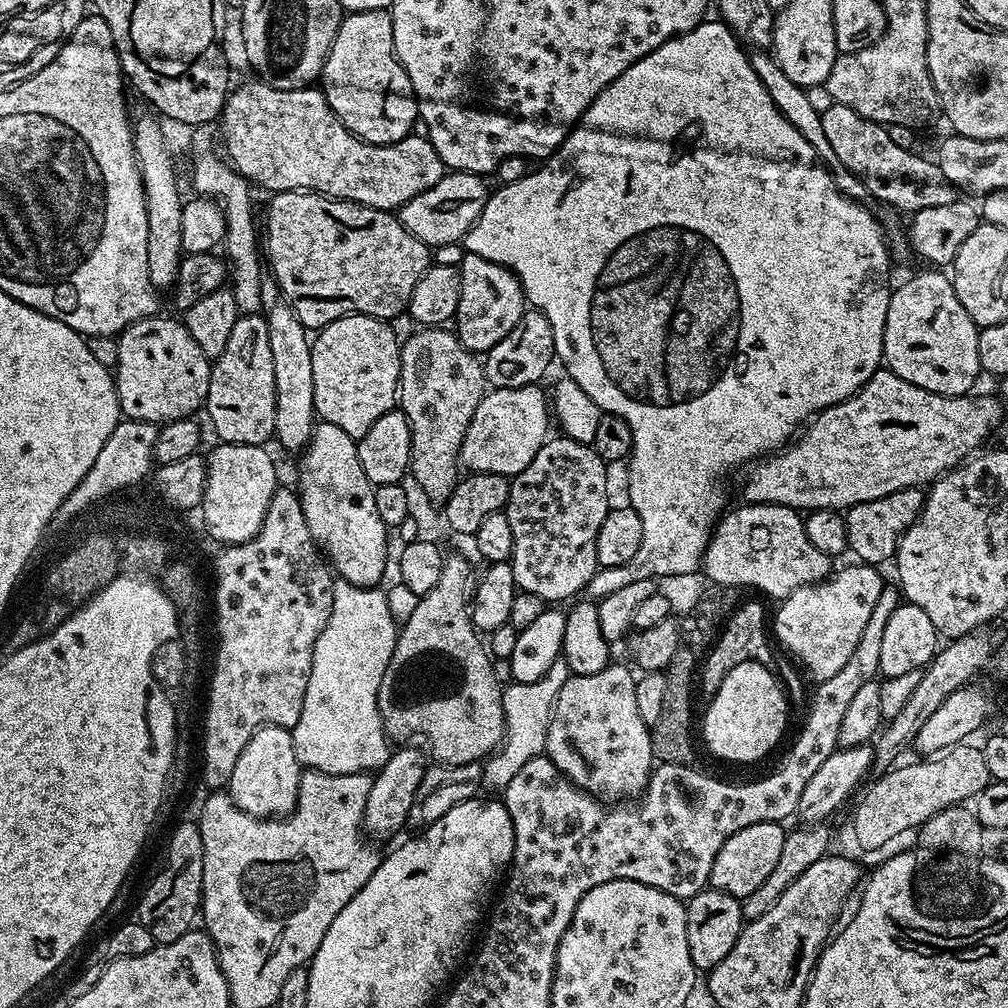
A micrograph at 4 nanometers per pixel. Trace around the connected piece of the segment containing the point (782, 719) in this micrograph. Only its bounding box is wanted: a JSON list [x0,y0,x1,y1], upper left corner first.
[704,662,790,766]

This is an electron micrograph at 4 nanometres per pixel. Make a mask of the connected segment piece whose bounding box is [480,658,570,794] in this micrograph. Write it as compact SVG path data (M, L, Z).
M562 658L556 659L554 666L538 678L538 682L529 684L509 683L503 689L502 710L504 711L504 740L500 744L498 751L483 763L483 776L480 779L481 789L488 794L502 794L506 786L530 762L535 756L545 755L546 734L548 733L548 723L552 717L552 707L556 701L558 690L562 690L564 683L568 681L570 673L568 664Z

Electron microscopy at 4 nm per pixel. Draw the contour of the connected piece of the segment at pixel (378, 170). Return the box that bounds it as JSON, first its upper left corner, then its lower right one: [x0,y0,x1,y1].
[218,82,446,212]

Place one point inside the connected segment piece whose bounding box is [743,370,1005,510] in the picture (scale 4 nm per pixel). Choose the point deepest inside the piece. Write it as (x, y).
(891, 435)

